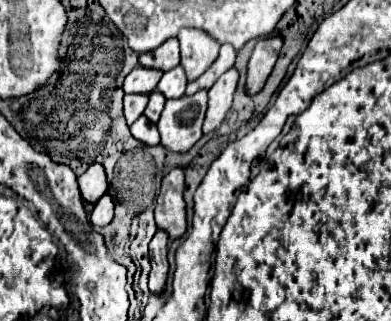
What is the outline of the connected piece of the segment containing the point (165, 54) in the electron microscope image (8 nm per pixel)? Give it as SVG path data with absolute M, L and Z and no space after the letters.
M166 39L156 51L146 51L144 55L138 55L138 61L142 67L154 67L168 71L180 63L180 49L178 39Z

